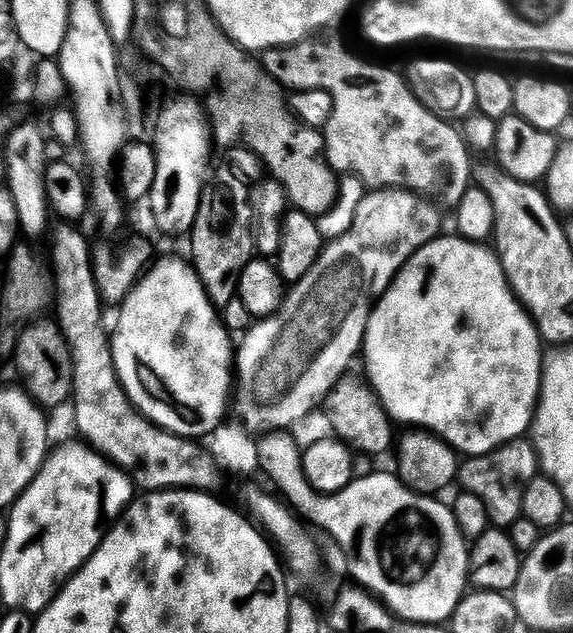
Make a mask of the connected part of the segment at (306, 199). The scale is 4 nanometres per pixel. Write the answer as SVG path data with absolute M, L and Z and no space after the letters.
M248 53L239 57L235 81L223 81L223 89L215 97L204 98L204 102L218 146L227 149L243 144L254 151L268 174L286 188L290 204L300 212L320 217L337 201L340 180L327 162L326 136L318 128L301 125L285 96L283 86Z

